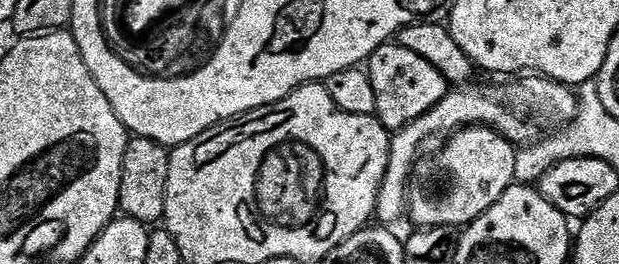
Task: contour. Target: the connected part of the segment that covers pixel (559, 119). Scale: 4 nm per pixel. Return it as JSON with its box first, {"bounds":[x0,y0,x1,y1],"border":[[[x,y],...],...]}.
{"bounds":[374,75,578,227],"border":[[[530,75],[523,81],[526,81],[523,85],[514,85],[510,90],[501,89],[498,85],[489,89],[486,85],[478,85],[479,83],[451,88],[446,97],[440,99],[436,107],[432,107],[432,111],[420,115],[420,119],[416,119],[408,127],[397,130],[390,142],[388,167],[374,202],[377,220],[382,220],[379,222],[383,226],[390,227],[395,224],[393,221],[407,216],[408,194],[412,189],[410,172],[414,169],[418,148],[429,137],[445,138],[460,129],[485,127],[499,133],[511,143],[526,143],[537,138],[543,131],[550,131],[573,121],[578,113],[578,98],[571,86],[561,85],[559,81],[551,81],[549,77],[541,75]]]}

